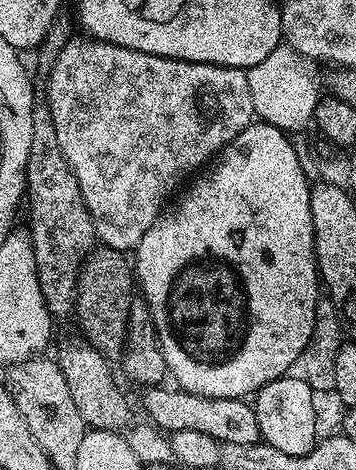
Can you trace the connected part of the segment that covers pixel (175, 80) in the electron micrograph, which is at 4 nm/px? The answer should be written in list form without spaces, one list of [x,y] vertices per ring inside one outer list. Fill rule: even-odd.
[[[75,36],[70,40],[60,51],[54,66],[48,71],[50,82],[46,85],[44,101],[52,111],[52,123],[56,127],[56,140],[60,142],[60,151],[64,151],[64,159],[68,159],[68,163],[76,175],[76,183],[80,187],[90,217],[94,220],[94,232],[97,240],[107,249],[133,251],[138,248],[140,239],[144,239],[144,235],[152,227],[152,223],[157,219],[159,213],[163,212],[167,202],[175,196],[174,188],[193,169],[201,170],[237,133],[244,131],[247,125],[255,120],[251,85],[243,70],[229,69],[227,65],[205,65],[199,61],[177,61],[174,57],[157,57],[151,53],[141,53],[135,49],[112,45],[107,41],[82,37]]]

